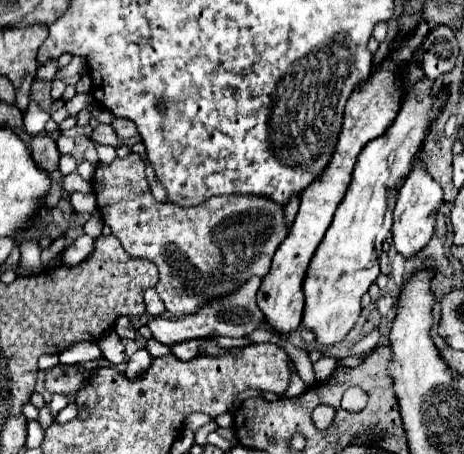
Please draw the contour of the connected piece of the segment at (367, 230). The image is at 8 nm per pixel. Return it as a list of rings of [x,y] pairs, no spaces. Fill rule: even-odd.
[[[428,79],[418,83],[416,89],[406,95],[396,119],[386,129],[386,133],[372,139],[366,145],[366,149],[358,155],[358,161],[356,161],[346,197],[338,205],[338,209],[334,213],[334,221],[330,223],[322,243],[318,245],[318,249],[316,249],[312,261],[310,261],[310,267],[308,267],[308,273],[306,273],[306,279],[304,279],[304,289],[302,289],[304,291],[302,325],[314,333],[316,343],[318,343],[320,349],[338,345],[352,331],[352,327],[354,327],[354,323],[358,321],[358,315],[360,315],[360,299],[368,291],[368,287],[376,281],[376,277],[380,273],[378,255],[380,255],[382,243],[388,237],[390,227],[392,227],[392,209],[396,205],[398,187],[404,183],[404,179],[410,171],[412,157],[420,151],[420,147],[426,139],[428,125],[434,121],[436,113],[440,111],[440,107],[444,105],[444,99],[446,99],[444,93],[432,93],[432,85],[434,83],[428,81]]]

